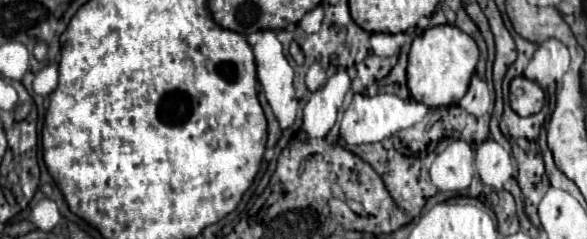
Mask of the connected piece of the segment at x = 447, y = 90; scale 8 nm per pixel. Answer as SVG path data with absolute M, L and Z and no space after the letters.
M450 24L428 28L414 38L408 54L406 72L410 96L418 102L424 102L430 108L458 104L468 90L476 64L478 64L478 46L468 34L460 32L460 28Z

